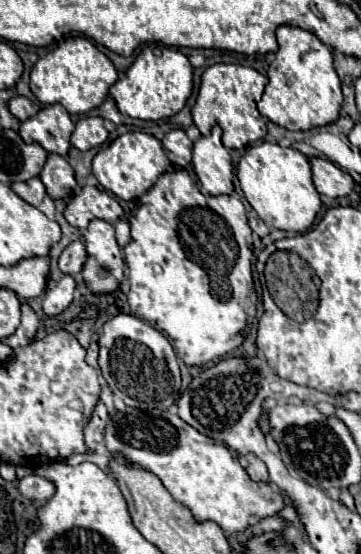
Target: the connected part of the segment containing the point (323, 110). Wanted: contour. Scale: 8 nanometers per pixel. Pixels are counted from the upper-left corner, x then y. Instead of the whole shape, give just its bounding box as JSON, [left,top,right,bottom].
[257,25,343,131]

